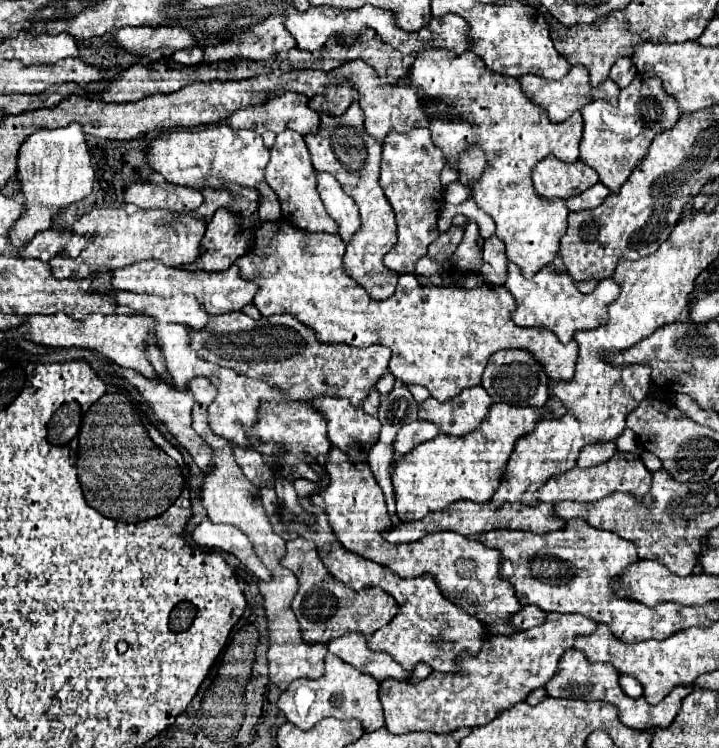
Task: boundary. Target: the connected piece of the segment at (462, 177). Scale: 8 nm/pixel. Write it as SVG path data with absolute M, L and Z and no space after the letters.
M471 146L471 150L465 150L459 156L459 182L471 188L471 182L479 178L479 174L483 174L483 166L487 166L483 150L479 150L479 146Z

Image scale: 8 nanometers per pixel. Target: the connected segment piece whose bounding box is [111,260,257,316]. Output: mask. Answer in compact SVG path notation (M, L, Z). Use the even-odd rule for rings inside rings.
M145 260L145 262L135 262L125 268L117 268L111 272L111 282L115 282L117 290L127 290L127 292L147 292L147 294L159 294L159 296L173 296L173 294L191 294L197 298L199 304L211 314L227 314L241 310L243 306L251 304L255 296L255 282L243 280L239 276L237 264L233 264L229 270L223 272L187 272L181 268L167 268L165 264L157 260Z

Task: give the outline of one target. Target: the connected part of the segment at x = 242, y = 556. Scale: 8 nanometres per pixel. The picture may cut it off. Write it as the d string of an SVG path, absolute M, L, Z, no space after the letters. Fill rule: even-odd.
M203 520L193 530L191 536L203 548L223 550L223 552L237 556L243 562L243 566L247 566L259 580L271 580L269 570L263 566L263 562L259 562L249 538L239 528L229 526L229 524L213 524L209 520Z

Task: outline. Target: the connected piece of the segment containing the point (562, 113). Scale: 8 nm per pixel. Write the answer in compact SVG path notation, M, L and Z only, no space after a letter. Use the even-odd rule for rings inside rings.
M573 66L561 80L547 80L531 74L519 80L525 94L533 96L533 102L547 110L551 122L563 122L573 112L593 102L593 88L583 66Z

